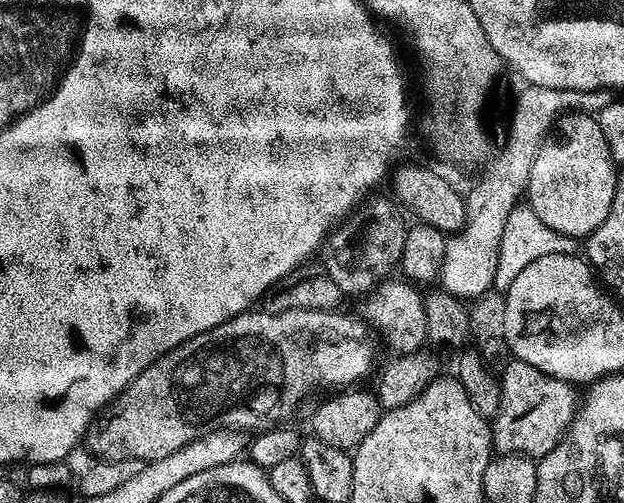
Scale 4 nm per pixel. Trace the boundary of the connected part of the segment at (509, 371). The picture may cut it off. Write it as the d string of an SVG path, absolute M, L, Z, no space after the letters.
M511 359L501 369L500 410L492 418L492 448L495 453L541 458L562 440L576 411L575 389L567 381L545 376L528 362Z

